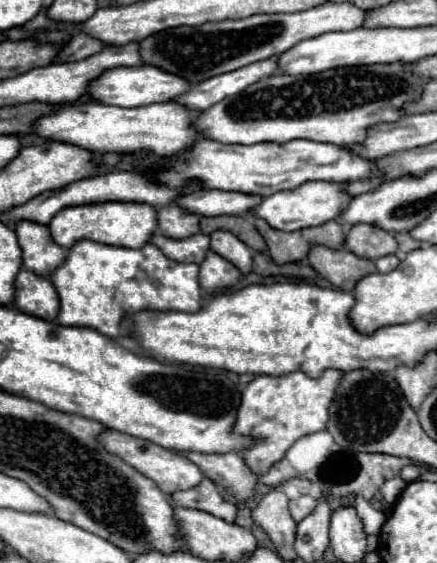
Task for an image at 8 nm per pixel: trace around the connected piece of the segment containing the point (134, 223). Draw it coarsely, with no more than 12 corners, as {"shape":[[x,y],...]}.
{"shape":[[143,202],[67,206],[49,224],[63,248],[81,238],[141,248],[157,228]]}

